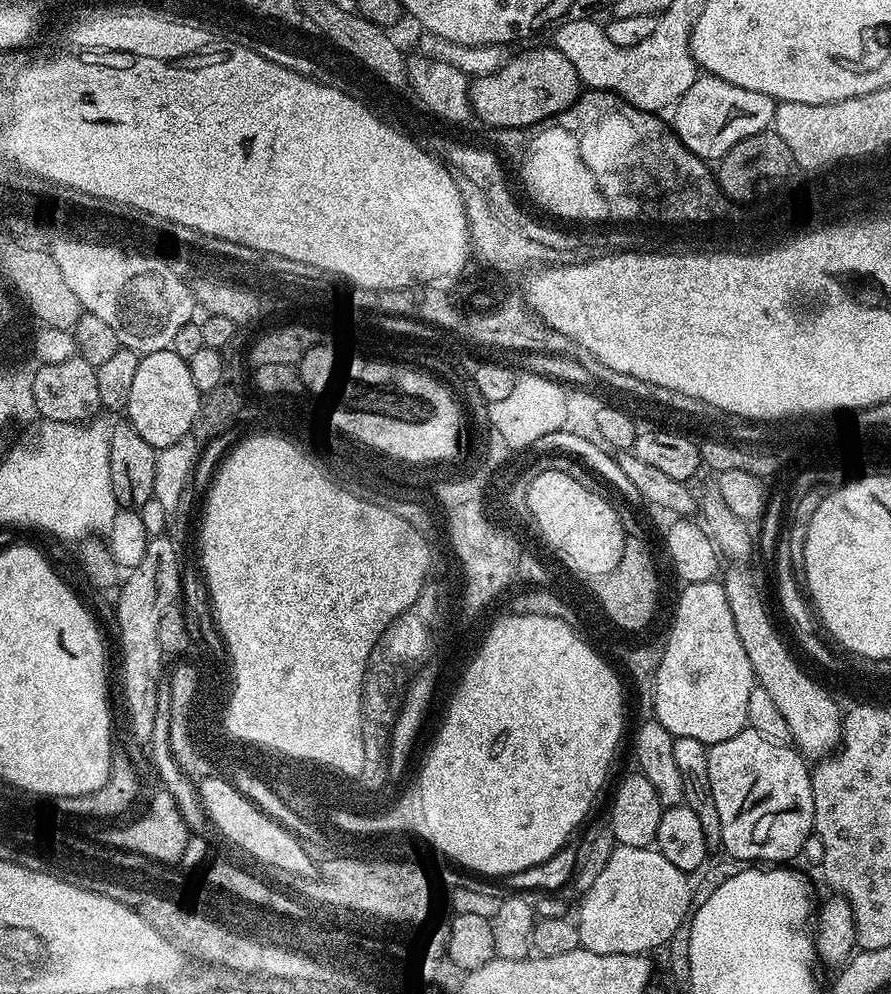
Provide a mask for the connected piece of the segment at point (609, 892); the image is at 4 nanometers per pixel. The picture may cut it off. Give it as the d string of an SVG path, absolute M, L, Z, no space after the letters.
M616 846L602 874L594 881L594 886L583 893L580 904L580 947L594 954L652 954L655 948L671 941L681 931L680 923L690 916L692 884L689 873L678 870L670 858L666 858L655 847Z

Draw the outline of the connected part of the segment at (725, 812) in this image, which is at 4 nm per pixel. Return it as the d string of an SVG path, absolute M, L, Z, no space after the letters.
M745 727L744 731L734 734L734 738L726 738L726 742L718 742L708 749L708 769L710 770L710 790L714 794L714 806L718 806L718 822L720 823L720 842L723 851L728 851L736 860L750 860L746 862L762 862L758 860L770 860L766 862L790 862L804 848L808 836L813 835L814 829L814 794L812 793L812 773L805 757L801 756L795 747L788 744L775 744L754 729Z

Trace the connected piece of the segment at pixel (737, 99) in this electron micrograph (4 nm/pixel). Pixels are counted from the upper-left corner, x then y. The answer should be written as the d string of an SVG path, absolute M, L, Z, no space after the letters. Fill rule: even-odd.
M701 75L682 94L671 109L670 119L671 131L677 139L684 144L688 151L692 151L698 158L707 162L718 162L727 154L731 148L738 146L746 138L750 138L759 132L766 132L772 128L772 119L776 113L777 101L771 100L766 94L758 94L758 90L742 90L742 86L734 86L717 76Z

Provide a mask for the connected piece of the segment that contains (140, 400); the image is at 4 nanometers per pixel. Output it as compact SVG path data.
M170 350L150 352L140 356L138 371L134 373L126 420L150 446L159 450L191 433L201 399L202 394L194 386L194 378L190 378L187 360L178 358L178 354Z

